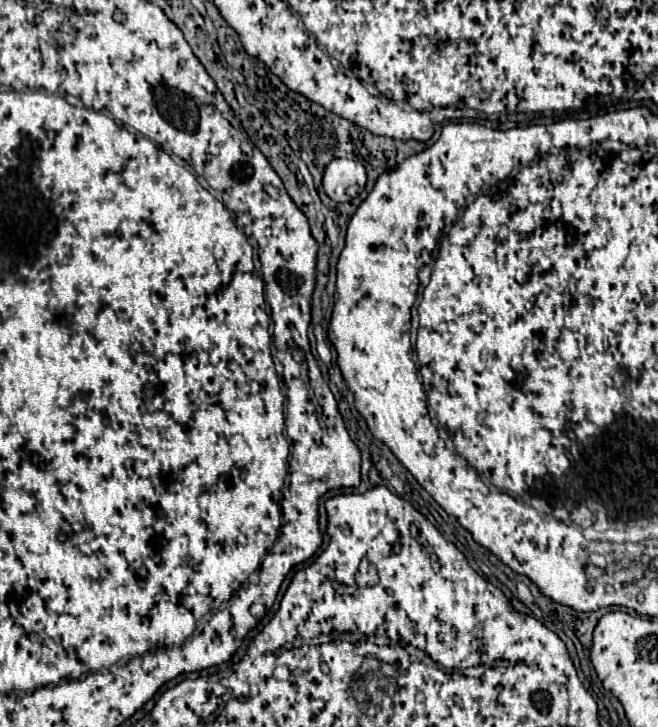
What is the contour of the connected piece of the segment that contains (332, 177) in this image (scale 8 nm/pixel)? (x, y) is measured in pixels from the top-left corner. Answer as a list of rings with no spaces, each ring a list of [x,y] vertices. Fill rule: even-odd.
[[[333,159],[323,173],[323,189],[337,203],[359,195],[365,189],[365,181],[365,167],[353,159]]]

